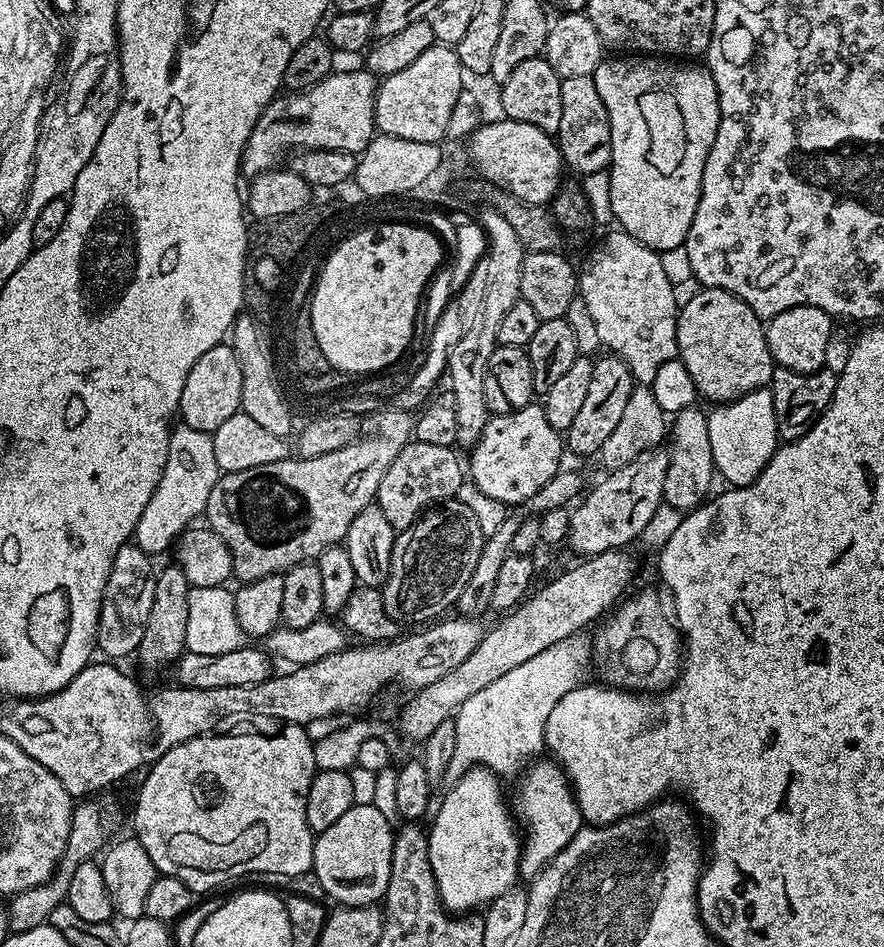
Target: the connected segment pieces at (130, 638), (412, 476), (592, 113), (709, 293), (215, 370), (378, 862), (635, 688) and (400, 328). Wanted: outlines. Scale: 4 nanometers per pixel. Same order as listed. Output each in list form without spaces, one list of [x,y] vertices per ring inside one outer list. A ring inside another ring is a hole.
[[[129,542],[123,544],[114,554],[114,562],[110,566],[110,578],[106,578],[106,590],[102,598],[100,607],[100,617],[96,627],[95,647],[105,652],[105,657],[116,658],[112,656],[128,656],[139,649],[142,642],[142,634],[146,630],[146,618],[150,618],[150,606],[154,606],[154,582],[156,581],[156,572],[154,571],[153,557],[140,549],[139,544]]]
[[[413,439],[400,451],[398,458],[394,458],[394,462],[390,462],[390,470],[386,470],[386,474],[382,474],[382,482],[378,486],[374,502],[380,507],[382,514],[386,514],[390,526],[396,529],[397,533],[405,532],[407,528],[412,527],[429,508],[455,497],[458,488],[466,481],[465,465],[464,468],[460,465],[456,451],[455,447],[433,446],[431,442]]]
[[[595,75],[575,78],[563,78],[560,82],[562,90],[562,122],[554,133],[560,149],[560,158],[577,172],[577,177],[586,174],[603,172],[612,162],[612,139],[610,138],[610,118],[606,114],[606,102],[602,102],[602,94],[598,94]]]
[[[701,287],[679,305],[676,351],[701,397],[717,405],[742,398],[772,382],[774,361],[767,348],[765,321],[746,302],[721,288]]]
[[[231,343],[215,344],[186,374],[186,386],[182,386],[182,398],[178,409],[179,419],[188,428],[212,434],[218,426],[236,412],[241,411],[242,367],[232,349]]]
[[[375,803],[353,804],[333,826],[320,832],[313,841],[312,874],[318,878],[325,895],[341,907],[375,905],[383,899],[389,885],[395,831],[378,807]]]
[[[644,588],[641,592],[634,593],[629,600],[628,598],[629,596],[615,605],[614,611],[603,621],[605,624],[594,635],[594,668],[595,671],[600,671],[599,679],[605,685],[631,690],[637,694],[659,694],[671,688],[680,676],[682,633],[665,597],[663,600],[654,589]]]
[[[412,222],[361,227],[361,233],[348,240],[336,256],[332,255],[332,261],[319,269],[310,295],[310,317],[314,338],[318,338],[318,346],[322,346],[322,354],[326,354],[329,369],[380,374],[408,349],[414,335],[412,327],[418,324],[422,297],[444,256],[440,237],[427,227],[417,227]]]

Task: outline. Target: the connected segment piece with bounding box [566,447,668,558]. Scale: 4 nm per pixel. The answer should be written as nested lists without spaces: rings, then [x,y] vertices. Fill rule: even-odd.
[[[659,447],[638,454],[638,458],[626,466],[611,469],[608,477],[594,485],[590,492],[588,490],[584,502],[571,511],[567,547],[572,547],[577,557],[587,558],[612,549],[623,549],[631,540],[639,541],[646,522],[654,518],[654,510],[658,510],[664,499],[667,464],[668,453]]]

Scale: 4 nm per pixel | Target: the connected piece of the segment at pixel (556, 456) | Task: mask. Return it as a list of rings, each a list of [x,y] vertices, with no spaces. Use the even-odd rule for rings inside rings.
[[[533,402],[517,412],[501,416],[489,415],[482,434],[477,438],[475,444],[471,445],[470,452],[472,452],[470,480],[476,484],[478,490],[507,506],[513,506],[513,504],[524,506],[528,499],[534,497],[534,494],[537,494],[546,482],[561,471],[560,459],[566,456],[566,447],[561,433],[557,432],[554,426],[550,426],[550,422],[546,422],[543,407],[539,403]]]

